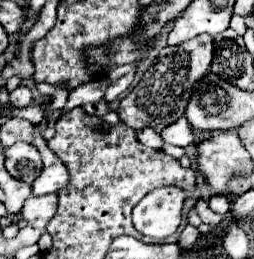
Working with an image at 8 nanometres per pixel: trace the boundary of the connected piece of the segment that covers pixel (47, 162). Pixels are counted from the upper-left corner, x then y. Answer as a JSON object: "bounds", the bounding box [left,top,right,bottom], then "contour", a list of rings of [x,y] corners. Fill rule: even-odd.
{"bounds":[32,126,70,195],"contour":[[[34,126],[33,136],[33,144],[38,147],[38,151],[42,155],[44,169],[38,175],[38,179],[32,183],[32,193],[34,195],[48,195],[48,193],[56,193],[58,189],[68,187],[68,183],[70,183],[68,167],[62,165],[62,161],[48,149],[37,126]]]}

